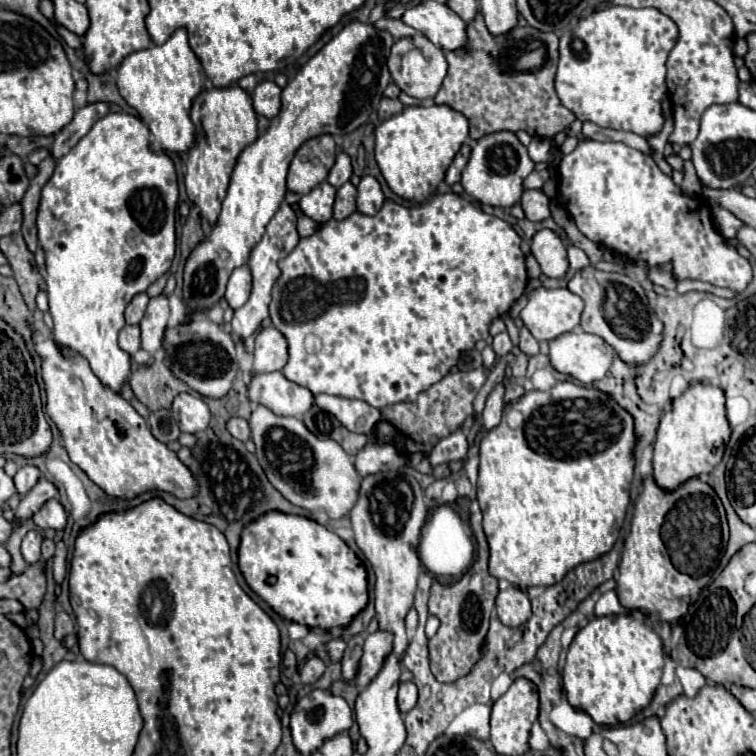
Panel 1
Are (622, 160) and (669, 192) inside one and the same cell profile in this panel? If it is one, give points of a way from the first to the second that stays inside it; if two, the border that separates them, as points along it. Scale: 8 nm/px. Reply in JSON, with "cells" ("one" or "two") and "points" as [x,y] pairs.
{"cells":"one","points":[[639,192]]}

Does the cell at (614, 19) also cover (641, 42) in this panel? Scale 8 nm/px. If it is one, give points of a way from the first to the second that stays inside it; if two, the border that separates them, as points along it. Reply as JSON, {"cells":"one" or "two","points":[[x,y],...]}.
{"cells":"one","points":[[638,42]]}

